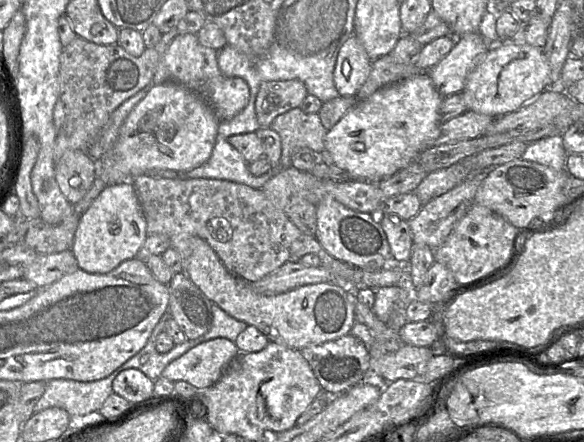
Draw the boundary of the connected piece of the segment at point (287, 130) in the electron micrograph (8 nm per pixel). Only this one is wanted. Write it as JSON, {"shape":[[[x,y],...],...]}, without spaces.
{"shape":[[[299,107],[276,117],[271,124],[281,138],[282,155],[279,167],[290,165],[295,149],[306,147],[316,152],[324,151],[327,129],[318,113],[305,113]]]}

